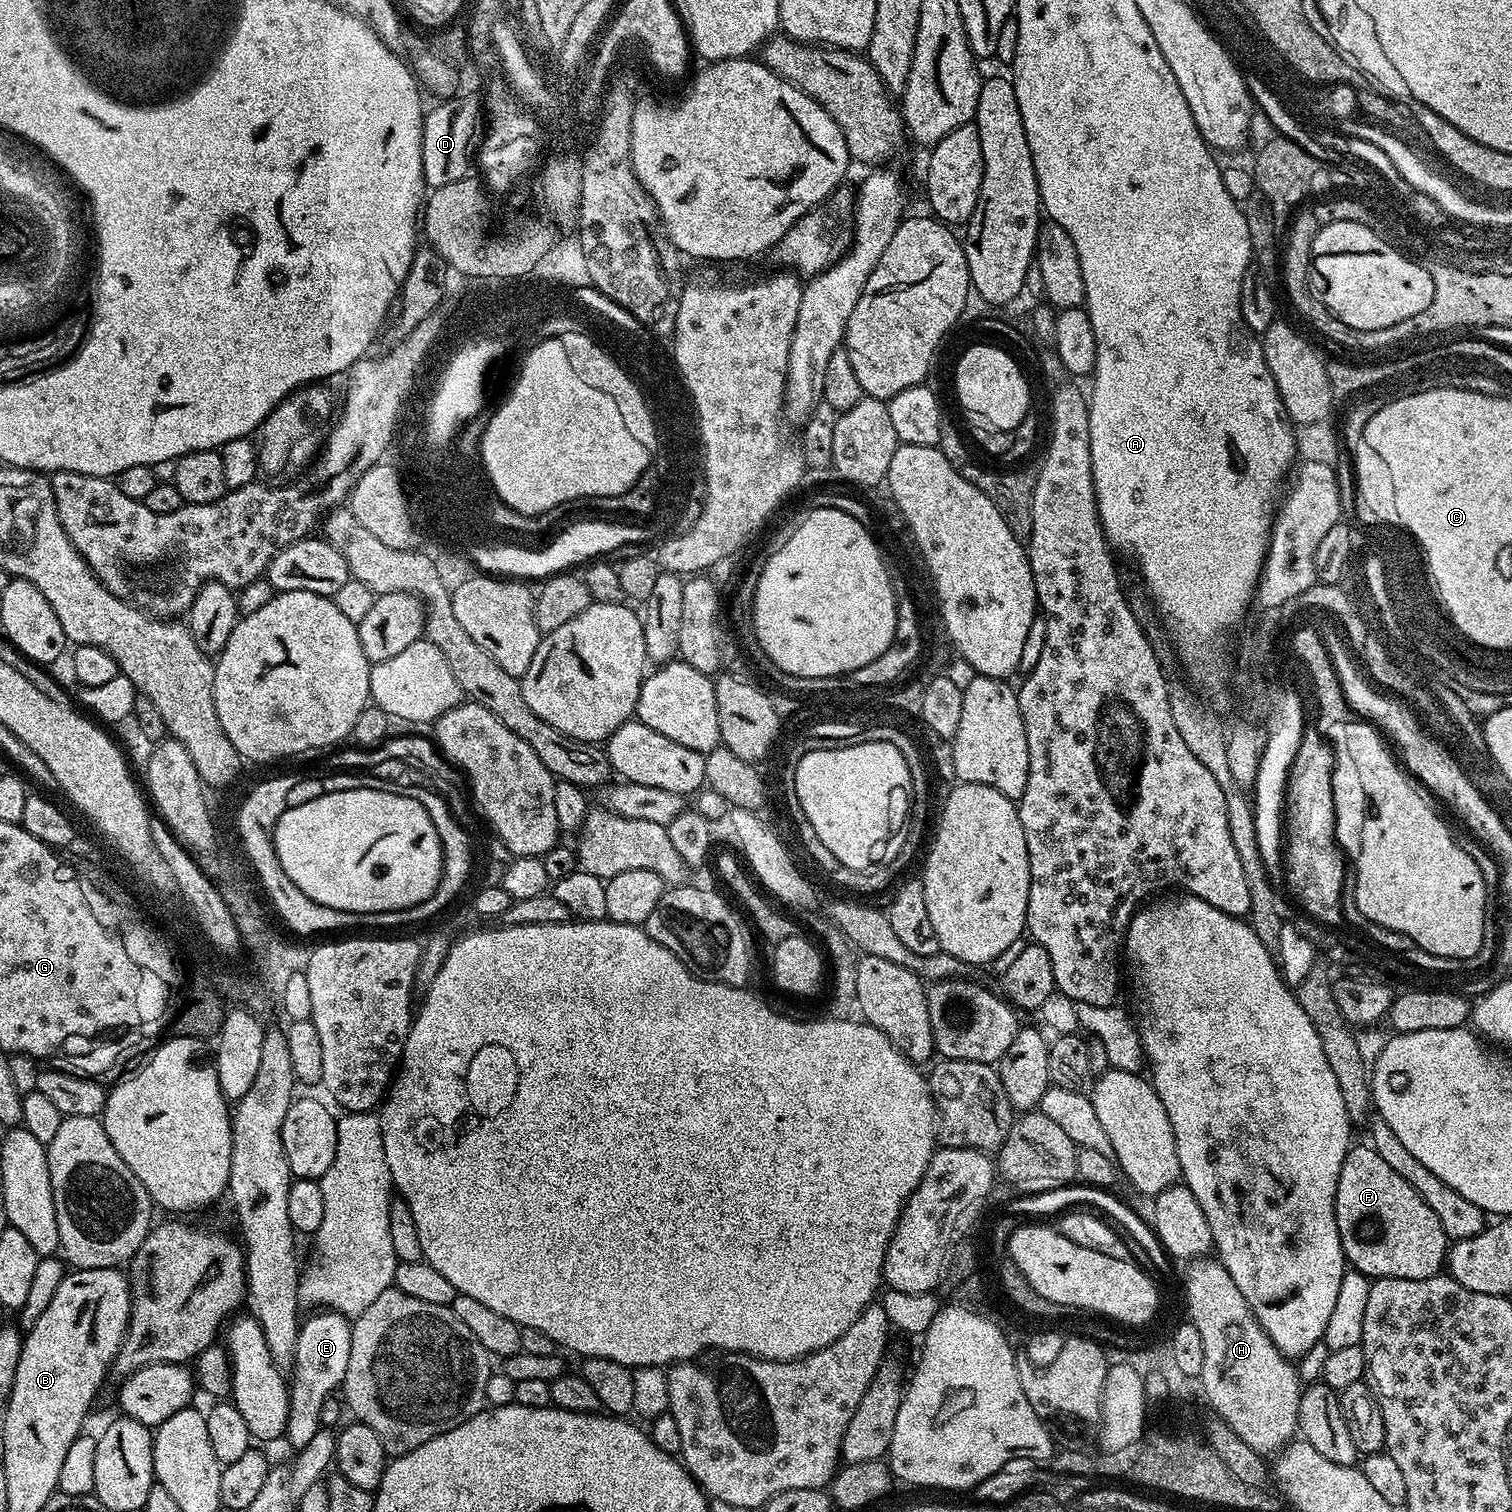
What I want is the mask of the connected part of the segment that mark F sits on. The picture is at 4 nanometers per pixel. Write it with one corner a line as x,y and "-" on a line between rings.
1367,1143
1360,1144
1357,1148
1355,1145
1348,1149
1346,1158
1342,1162
1342,1170
1338,1174
1338,1190
1336,1191
1336,1201
1334,1202
1334,1214
1338,1222
1338,1238
1342,1242
1345,1261
1362,1275
1369,1278
1389,1276
1390,1278
1414,1278
1415,1280
1441,1275
1450,1247
1446,1230
1442,1230
1442,1222
1438,1222
1438,1217
1434,1215
1434,1210
1430,1210
1430,1206
1426,1206
1426,1202
1422,1202
1422,1198
1418,1198
1418,1190
1414,1190
1414,1186
1410,1186
1410,1182
1406,1182
1406,1178
1401,1178
1400,1175
1394,1174
1392,1167

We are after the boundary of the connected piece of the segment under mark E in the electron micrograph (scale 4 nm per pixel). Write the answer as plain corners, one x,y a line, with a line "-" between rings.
316,1310
311,1313
313,1316
306,1315
299,1325
297,1334
297,1349
294,1350
293,1366
290,1371
290,1387
288,1390
288,1421
284,1436
293,1444
293,1449
299,1450
314,1438
322,1430
320,1415
324,1412
324,1403
328,1400
328,1395
332,1391
339,1389
346,1378
346,1365
350,1358
350,1334
352,1325
349,1317
343,1316
341,1312
331,1310

